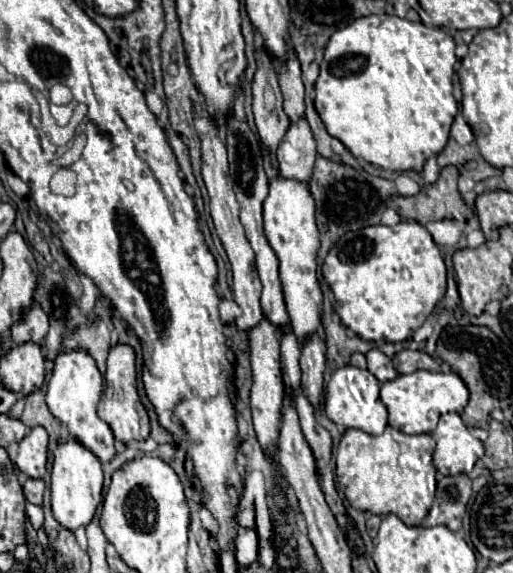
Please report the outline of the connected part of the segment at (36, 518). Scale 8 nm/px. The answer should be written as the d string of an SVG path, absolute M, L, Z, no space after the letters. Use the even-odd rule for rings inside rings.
M27 503L27 515L29 515L29 519L31 519L31 524L33 527L35 527L35 529L43 527L44 512L41 505Z

